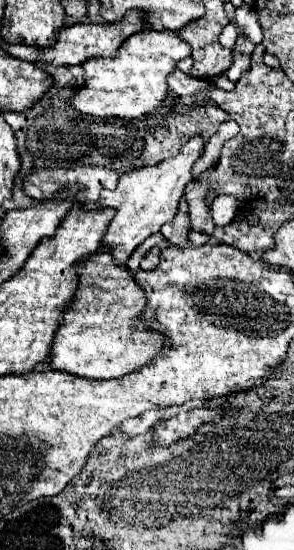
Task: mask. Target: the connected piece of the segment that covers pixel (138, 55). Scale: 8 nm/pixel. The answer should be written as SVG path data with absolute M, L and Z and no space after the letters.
M141 30L121 44L115 58L89 58L81 64L83 84L73 92L71 106L77 112L101 118L141 118L153 114L161 108L165 98L165 78L175 70L175 64L189 54L189 44L185 44L175 32Z

